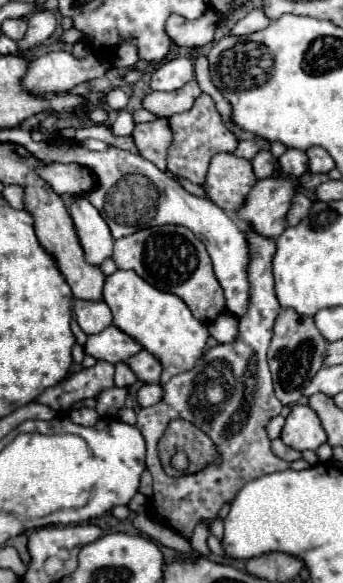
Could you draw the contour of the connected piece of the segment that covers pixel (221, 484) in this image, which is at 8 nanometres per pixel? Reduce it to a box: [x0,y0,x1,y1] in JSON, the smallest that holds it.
[135,230,289,538]

